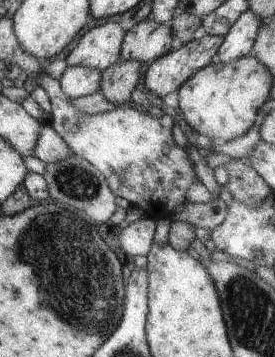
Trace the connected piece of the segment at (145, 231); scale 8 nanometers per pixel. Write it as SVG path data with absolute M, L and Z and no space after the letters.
M144 215L139 220L128 224L123 230L114 229L115 234L119 236L119 246L127 256L131 256L131 260L149 254L154 242L156 224L155 218Z

